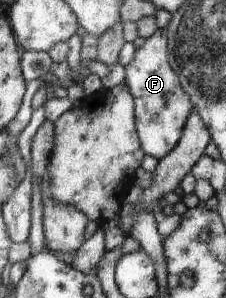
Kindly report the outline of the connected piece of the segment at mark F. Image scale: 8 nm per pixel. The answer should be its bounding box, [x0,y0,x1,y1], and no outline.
[124,27,193,160]

